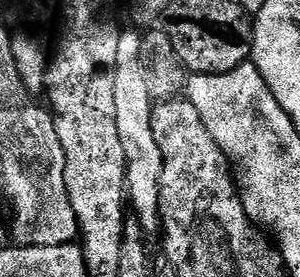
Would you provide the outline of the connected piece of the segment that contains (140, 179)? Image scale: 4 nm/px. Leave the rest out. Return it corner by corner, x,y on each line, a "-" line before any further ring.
122,31
117,46
117,64
114,68
114,96
116,99
117,134
126,158
125,190
134,217
138,220
144,233
155,233
160,229
160,174
164,168
160,145
153,134
152,108
154,101
146,87
145,74
141,69
141,40
137,32

